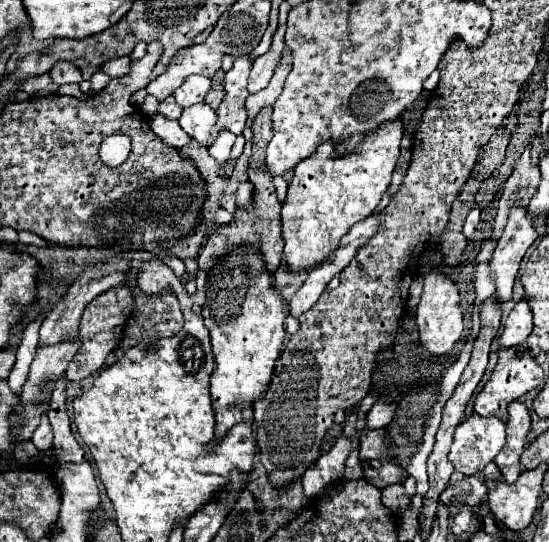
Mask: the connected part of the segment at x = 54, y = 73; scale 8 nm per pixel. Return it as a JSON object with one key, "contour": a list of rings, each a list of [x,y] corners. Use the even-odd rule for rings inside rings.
{"contour":[[[58,61],[52,69],[50,69],[50,79],[56,83],[56,85],[64,85],[64,83],[80,83],[82,81],[82,75],[78,71],[78,67],[74,67],[72,63],[66,63],[66,61]]]}

